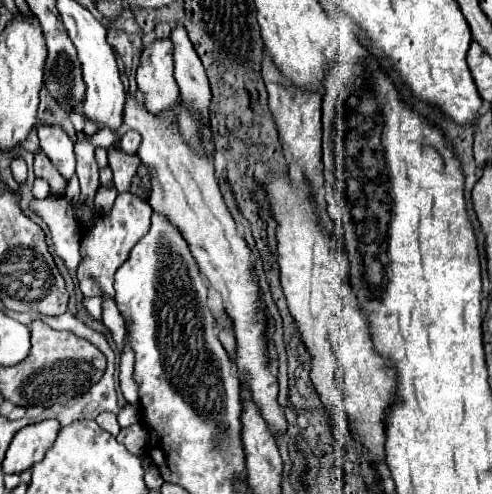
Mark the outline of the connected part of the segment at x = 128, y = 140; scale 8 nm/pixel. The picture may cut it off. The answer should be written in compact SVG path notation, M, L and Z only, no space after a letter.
M130 130L130 132L120 140L120 148L122 148L126 154L136 154L138 146L140 146L140 134L134 132L134 130Z

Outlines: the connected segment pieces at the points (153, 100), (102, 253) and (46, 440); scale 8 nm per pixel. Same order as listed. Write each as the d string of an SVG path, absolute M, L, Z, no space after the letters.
M154 40L142 48L136 70L138 90L144 94L144 104L152 114L160 114L178 102L180 90L174 80L172 42Z
M122 192L118 194L112 210L106 216L98 216L90 222L80 224L80 264L76 270L78 282L80 282L80 292L84 298L92 296L114 296L114 272L124 264L124 260L130 254L130 248L148 232L150 228L150 214L152 208L146 200Z
M42 420L38 424L22 428L22 432L14 436L14 442L10 442L10 448L6 452L2 464L4 474L20 474L40 462L46 450L54 444L58 430L60 424L56 420Z

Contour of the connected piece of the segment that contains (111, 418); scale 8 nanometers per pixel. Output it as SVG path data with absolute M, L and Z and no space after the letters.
M110 412L100 414L100 416L96 418L96 422L98 422L98 426L100 426L100 428L104 428L106 432L110 432L112 436L116 436L116 434L120 432L120 426L118 426L118 422L116 422L116 416L114 416L114 414L110 414Z

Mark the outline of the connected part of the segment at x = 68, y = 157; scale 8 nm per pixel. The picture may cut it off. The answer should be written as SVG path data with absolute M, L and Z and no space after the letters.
M40 124L36 128L40 148L46 152L46 156L52 160L52 164L58 168L58 172L64 178L70 178L76 168L74 158L74 142L68 138L68 134L58 126L46 126Z

